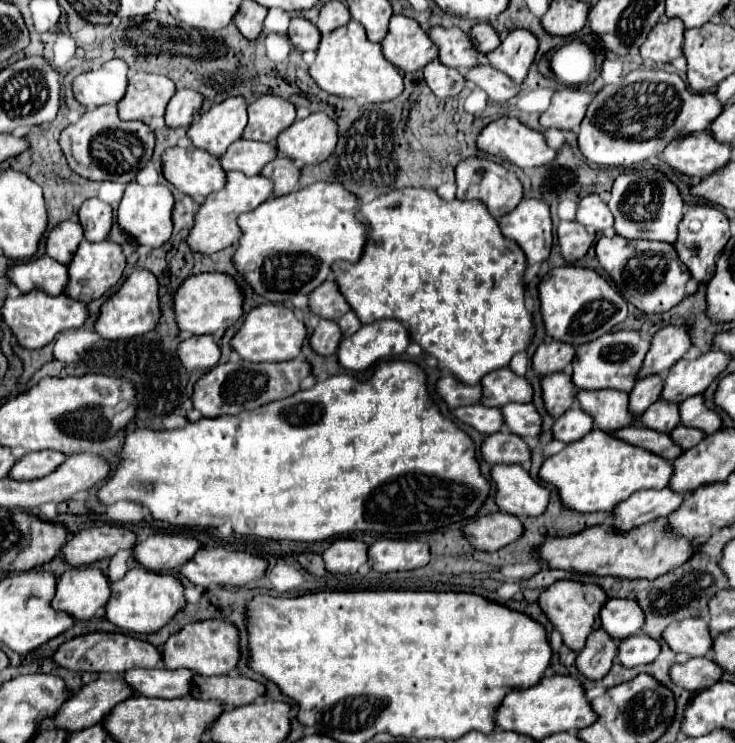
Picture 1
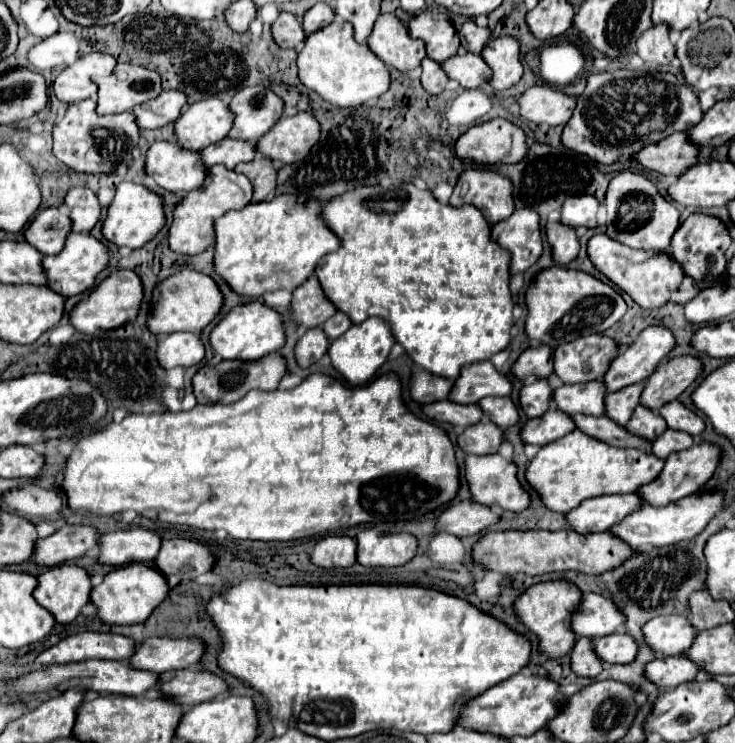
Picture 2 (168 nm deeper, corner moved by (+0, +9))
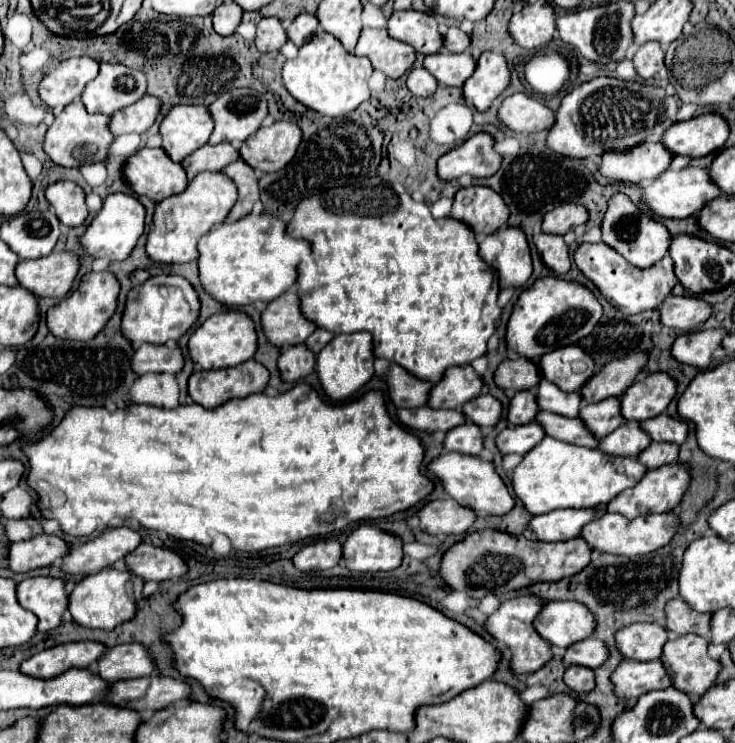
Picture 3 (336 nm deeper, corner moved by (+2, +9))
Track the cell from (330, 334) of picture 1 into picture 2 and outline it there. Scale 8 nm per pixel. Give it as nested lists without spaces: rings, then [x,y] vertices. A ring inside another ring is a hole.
[[[321,327],[307,329],[295,347],[297,363],[301,367],[311,367],[327,353],[327,349],[329,349],[329,339],[327,339],[325,331]]]

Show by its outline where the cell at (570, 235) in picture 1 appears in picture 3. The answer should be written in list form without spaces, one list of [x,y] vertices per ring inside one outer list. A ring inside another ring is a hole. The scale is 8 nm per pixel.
[[[537,233],[533,237],[533,243],[537,247],[537,253],[541,255],[543,263],[551,269],[553,275],[565,275],[569,271],[569,249],[561,235],[549,235],[549,233]]]

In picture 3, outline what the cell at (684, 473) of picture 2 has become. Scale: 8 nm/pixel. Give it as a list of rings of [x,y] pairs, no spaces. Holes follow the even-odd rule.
[[[683,463],[675,465],[663,465],[661,469],[651,469],[645,473],[645,477],[631,489],[625,489],[625,493],[619,493],[613,501],[607,503],[609,513],[619,513],[627,519],[635,519],[637,515],[651,515],[651,513],[669,513],[679,503],[689,487],[689,467]]]

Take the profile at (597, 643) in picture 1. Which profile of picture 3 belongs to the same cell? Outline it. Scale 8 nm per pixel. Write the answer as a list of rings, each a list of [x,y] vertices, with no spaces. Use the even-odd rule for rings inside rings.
[[[569,667],[565,671],[563,681],[575,693],[589,693],[595,687],[593,671],[591,669],[581,669],[581,667]]]

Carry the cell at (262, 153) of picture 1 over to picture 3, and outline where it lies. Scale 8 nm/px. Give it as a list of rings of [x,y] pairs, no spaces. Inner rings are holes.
[[[203,145],[197,151],[193,151],[191,155],[187,155],[181,165],[187,173],[189,179],[193,179],[197,173],[201,171],[221,171],[225,165],[229,165],[231,161],[237,161],[237,149],[233,145]]]

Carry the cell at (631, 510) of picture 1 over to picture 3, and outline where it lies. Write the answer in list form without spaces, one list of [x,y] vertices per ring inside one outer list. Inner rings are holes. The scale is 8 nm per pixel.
[[[557,509],[553,513],[537,515],[529,521],[527,529],[533,533],[535,541],[561,541],[579,535],[589,521],[597,517],[597,509],[585,513],[583,509]]]

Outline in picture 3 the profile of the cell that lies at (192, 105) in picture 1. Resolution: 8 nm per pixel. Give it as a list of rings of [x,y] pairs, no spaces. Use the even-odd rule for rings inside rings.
[[[145,95],[137,103],[113,113],[109,121],[109,131],[115,137],[125,133],[145,133],[155,123],[159,115],[159,107],[161,101],[157,97]]]

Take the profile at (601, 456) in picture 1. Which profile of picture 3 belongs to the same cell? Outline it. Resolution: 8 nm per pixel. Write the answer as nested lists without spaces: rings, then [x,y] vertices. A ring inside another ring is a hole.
[[[543,437],[539,445],[535,445],[523,461],[513,469],[513,491],[515,497],[525,505],[531,515],[543,515],[555,509],[593,509],[605,505],[617,493],[637,485],[647,469],[635,459],[629,461],[613,461],[597,453],[595,449],[585,449],[577,445],[565,445],[563,441],[553,441],[551,437]]]

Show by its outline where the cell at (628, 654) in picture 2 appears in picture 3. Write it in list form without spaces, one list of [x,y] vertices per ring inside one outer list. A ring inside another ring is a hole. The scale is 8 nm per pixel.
[[[587,637],[567,647],[563,663],[565,667],[581,665],[587,669],[597,669],[599,665],[603,665],[605,657],[607,657],[607,647],[601,645],[601,641],[593,641],[593,637]]]

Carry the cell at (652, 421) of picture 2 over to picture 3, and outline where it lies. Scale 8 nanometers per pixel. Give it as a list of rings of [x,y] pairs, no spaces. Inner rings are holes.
[[[625,423],[615,429],[609,437],[601,439],[597,449],[609,457],[637,457],[651,441],[641,433],[639,423]]]

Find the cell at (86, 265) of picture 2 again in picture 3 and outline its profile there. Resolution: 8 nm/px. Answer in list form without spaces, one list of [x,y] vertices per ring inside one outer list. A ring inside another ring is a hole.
[[[53,251],[49,257],[19,261],[15,275],[21,287],[35,297],[65,297],[79,269],[77,255],[69,251]]]

